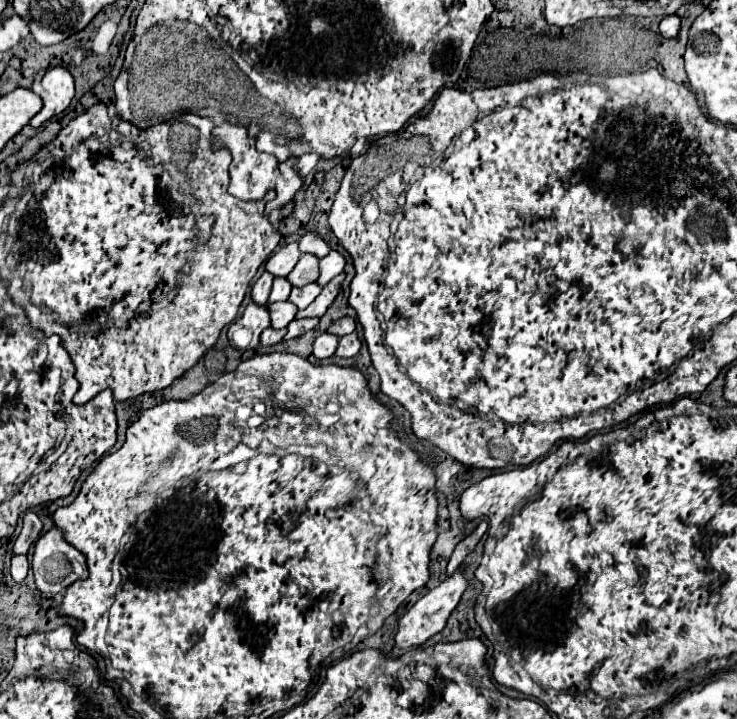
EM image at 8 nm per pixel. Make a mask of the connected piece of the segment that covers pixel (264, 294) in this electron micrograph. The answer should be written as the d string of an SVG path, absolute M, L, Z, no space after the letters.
M265 270L265 272L259 276L259 280L253 284L253 290L251 290L253 302L257 302L257 304L267 304L269 294L271 294L271 282L273 282L273 278L271 278L269 272Z

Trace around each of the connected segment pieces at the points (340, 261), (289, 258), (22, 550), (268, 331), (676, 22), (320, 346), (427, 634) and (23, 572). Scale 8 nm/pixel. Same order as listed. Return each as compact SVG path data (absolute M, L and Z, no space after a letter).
M331 250L325 258L321 258L321 276L317 278L317 282L321 286L325 286L331 278L335 278L337 274L343 272L345 264L347 264L345 256L341 252L337 252L337 250Z
M289 242L285 244L281 250L277 250L265 264L265 268L273 274L273 276L287 276L293 266L299 262L301 252L299 252L299 244L297 242Z
M27 512L23 518L23 530L13 546L13 554L27 554L35 540L41 536L41 530L43 530L41 518L35 512Z
M269 326L269 328L265 328L265 330L261 332L261 346L273 346L273 344L281 342L283 336L285 336L285 328L275 330L275 328Z
M669 14L661 20L659 24L659 34L663 38L675 38L679 34L679 26L681 26L681 18L677 14Z
M323 332L315 338L315 344L313 344L313 356L317 360L323 360L323 358L329 358L335 354L337 350L337 344L339 344L339 338L337 336L331 336L329 332Z
M459 566L455 574L447 576L435 590L429 590L419 602L415 602L407 614L399 620L399 628L397 628L397 634L395 634L395 640L397 640L397 646L399 648L411 648L411 646L419 646L423 644L425 640L429 640L433 634L441 632L449 614L453 612L453 608L459 604L463 592L467 590L467 580L463 576L465 568Z
M13 556L11 560L11 576L15 582L23 582L29 572L29 560L27 556Z

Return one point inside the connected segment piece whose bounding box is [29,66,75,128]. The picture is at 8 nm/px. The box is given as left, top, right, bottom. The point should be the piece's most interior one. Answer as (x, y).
(58, 85)

